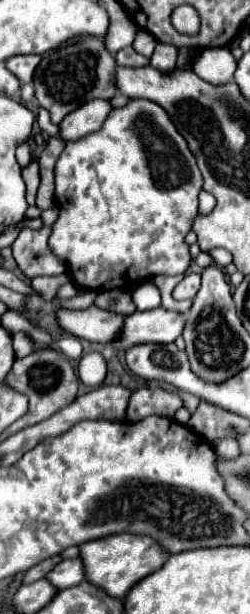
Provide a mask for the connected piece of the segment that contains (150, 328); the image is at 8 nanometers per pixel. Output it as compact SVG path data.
M163 307L149 311L135 311L123 319L121 333L113 341L121 351L141 343L173 343L185 325L181 313L165 311Z

